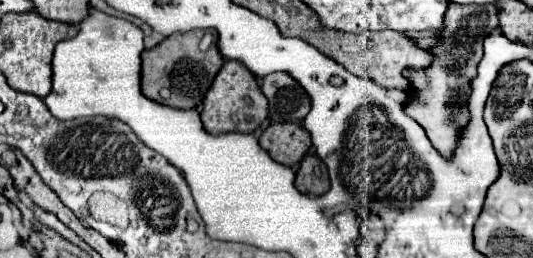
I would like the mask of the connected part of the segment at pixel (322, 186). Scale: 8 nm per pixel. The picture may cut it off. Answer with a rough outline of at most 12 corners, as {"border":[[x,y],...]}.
{"border":[[308,153],[296,167],[296,189],[322,195],[328,191],[326,165]]}

